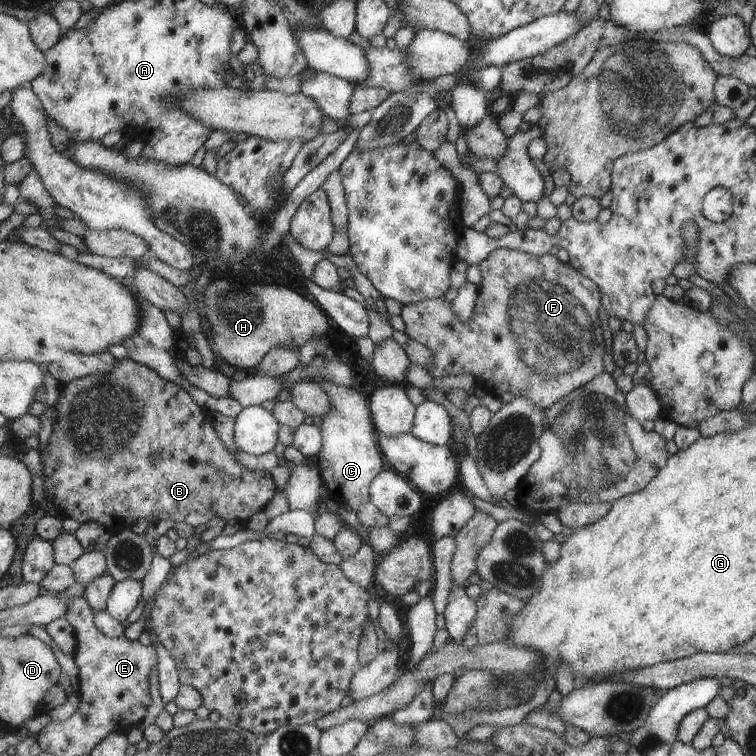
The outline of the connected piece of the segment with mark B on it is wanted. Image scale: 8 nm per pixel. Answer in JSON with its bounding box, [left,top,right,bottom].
[40,358,276,532]

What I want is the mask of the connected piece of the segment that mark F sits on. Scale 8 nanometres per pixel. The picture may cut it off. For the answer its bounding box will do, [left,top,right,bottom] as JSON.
[401,248,604,408]

